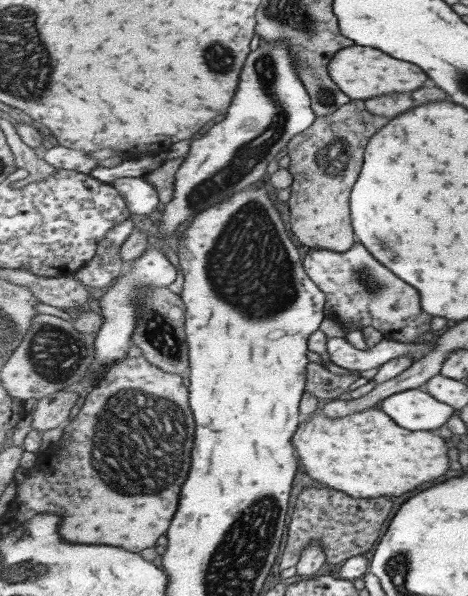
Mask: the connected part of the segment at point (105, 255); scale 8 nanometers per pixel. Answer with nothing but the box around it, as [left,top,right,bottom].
[74,219,135,293]

